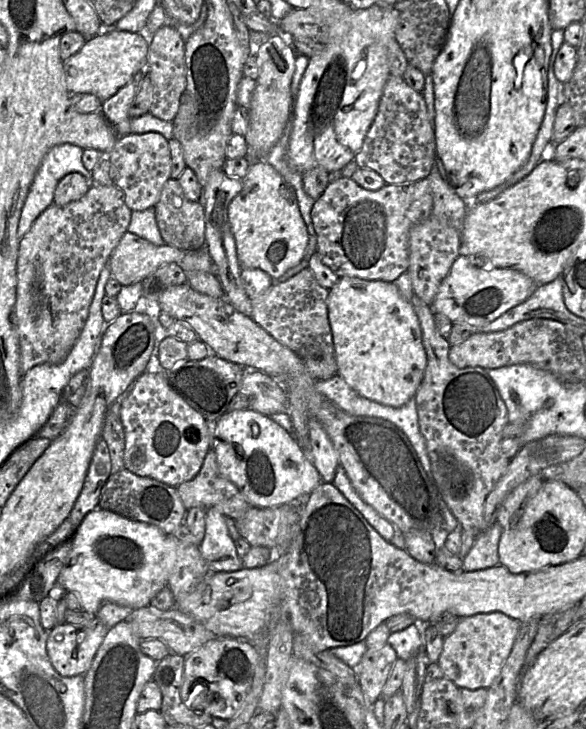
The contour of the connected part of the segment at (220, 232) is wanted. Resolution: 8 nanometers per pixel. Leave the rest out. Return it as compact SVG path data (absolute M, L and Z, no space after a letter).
M223 169L213 170L209 174L203 188L201 202L204 206L205 239L208 243L211 257L218 265L227 295L226 300L242 314L252 316L252 302L246 293L241 278L241 265L237 258L235 238L228 219L229 203L242 189L241 179L226 175Z

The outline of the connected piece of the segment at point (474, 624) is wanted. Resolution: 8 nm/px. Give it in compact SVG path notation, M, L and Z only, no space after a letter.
M502 612L460 617L454 632L445 637L438 664L460 688L488 688L509 657L521 627L521 622Z

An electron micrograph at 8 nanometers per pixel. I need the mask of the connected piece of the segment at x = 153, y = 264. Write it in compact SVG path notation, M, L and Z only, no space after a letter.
M126 231L112 251L108 267L113 276L122 286L143 281L159 267L179 264L186 251L167 243L157 246L151 242Z

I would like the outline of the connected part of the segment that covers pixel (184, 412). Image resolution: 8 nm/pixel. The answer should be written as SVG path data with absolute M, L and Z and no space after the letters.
M145 371L134 380L122 395L120 418L125 433L124 468L138 476L177 487L196 476L211 449L205 418L169 385L164 371Z

